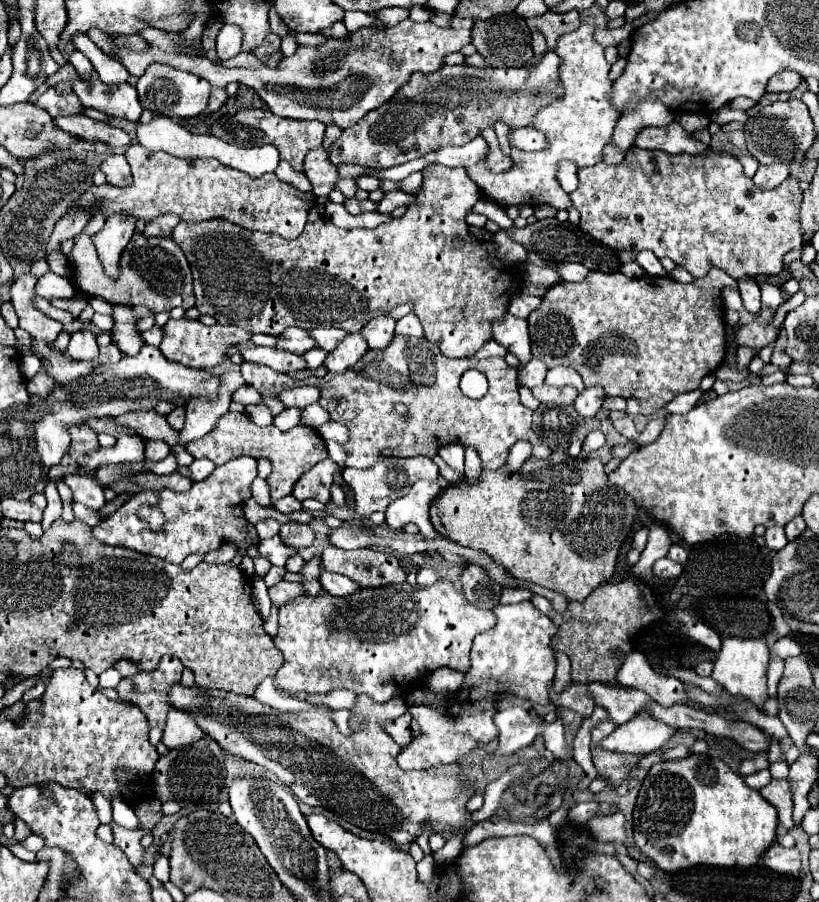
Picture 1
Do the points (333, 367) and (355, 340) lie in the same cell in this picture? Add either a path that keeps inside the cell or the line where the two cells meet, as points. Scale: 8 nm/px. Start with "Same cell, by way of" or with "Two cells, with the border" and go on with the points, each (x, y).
Same cell, by way of (341, 364)

